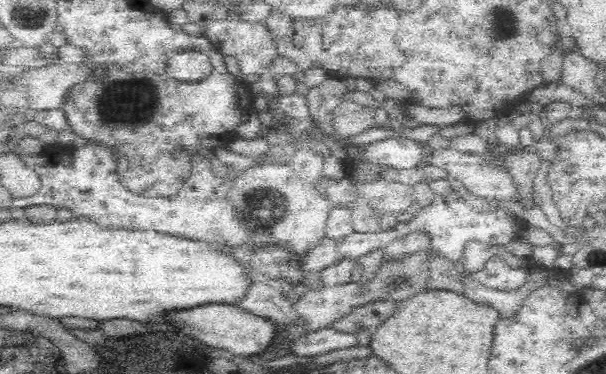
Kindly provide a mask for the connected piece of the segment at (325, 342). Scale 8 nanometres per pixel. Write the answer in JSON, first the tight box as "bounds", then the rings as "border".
{"bounds":[293,326,359,356],"border":[[[330,326],[317,328],[312,333],[307,333],[296,340],[293,352],[298,356],[313,356],[344,348],[358,347],[359,340],[355,333],[335,330]]]}

